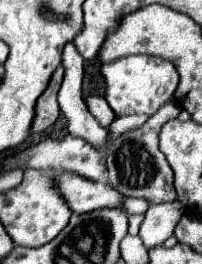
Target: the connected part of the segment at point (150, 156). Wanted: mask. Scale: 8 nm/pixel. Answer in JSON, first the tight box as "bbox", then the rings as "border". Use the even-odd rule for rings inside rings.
{"bbox":[107,101,179,203],"border":[[[175,101],[163,105],[155,115],[149,117],[149,121],[141,127],[141,131],[129,131],[127,135],[121,135],[107,153],[107,169],[109,169],[109,185],[119,191],[125,197],[143,197],[151,203],[165,203],[175,201],[175,185],[173,185],[173,171],[165,159],[165,155],[159,151],[159,129],[167,119],[175,119],[179,115],[179,107]]]}

